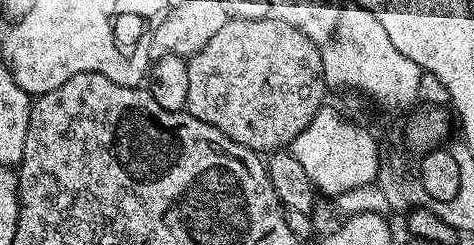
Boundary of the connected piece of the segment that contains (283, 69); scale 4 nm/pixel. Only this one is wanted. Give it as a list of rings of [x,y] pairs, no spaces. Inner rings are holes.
[[[273,16],[261,17],[259,21],[245,19],[226,20],[224,27],[220,27],[220,31],[216,31],[216,35],[212,35],[212,39],[208,39],[208,43],[204,43],[204,47],[200,47],[198,54],[186,61],[186,66],[188,67],[186,109],[189,113],[196,119],[200,119],[204,123],[219,129],[223,137],[232,138],[236,144],[253,149],[259,155],[266,155],[271,151],[282,151],[293,146],[296,135],[300,135],[300,131],[304,131],[304,127],[308,127],[308,123],[312,123],[312,119],[316,119],[316,115],[327,104],[326,93],[328,94],[328,86],[324,79],[322,49],[315,41],[308,39],[308,35],[304,35],[304,31],[296,31],[296,27],[288,27],[288,23],[275,21]]]

